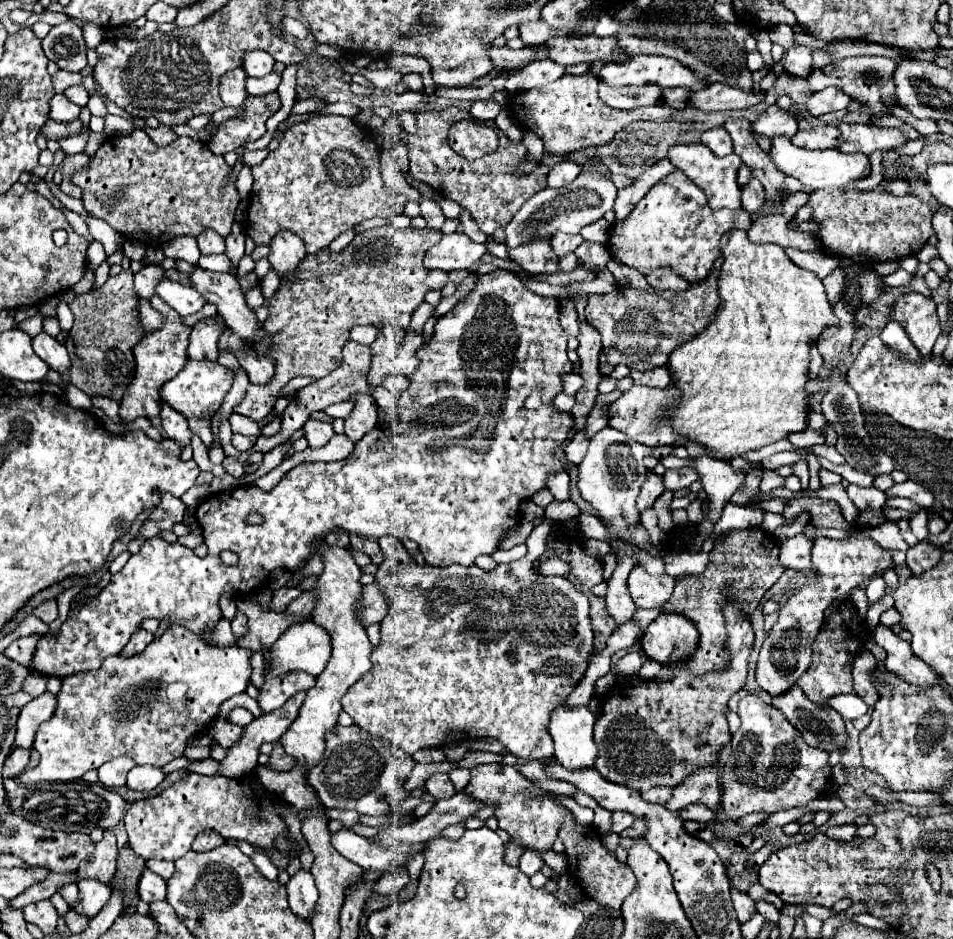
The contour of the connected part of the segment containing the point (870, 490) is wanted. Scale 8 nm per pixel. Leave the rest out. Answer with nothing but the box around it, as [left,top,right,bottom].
[847,484,887,512]

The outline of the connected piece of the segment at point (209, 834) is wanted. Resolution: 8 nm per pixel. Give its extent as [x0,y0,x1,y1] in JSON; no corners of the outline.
[193,830,225,852]

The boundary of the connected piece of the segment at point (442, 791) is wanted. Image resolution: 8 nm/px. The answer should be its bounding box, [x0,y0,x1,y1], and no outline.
[425,772,455,800]

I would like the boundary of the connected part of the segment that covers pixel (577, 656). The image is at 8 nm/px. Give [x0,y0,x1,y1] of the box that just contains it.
[341,536,593,760]

